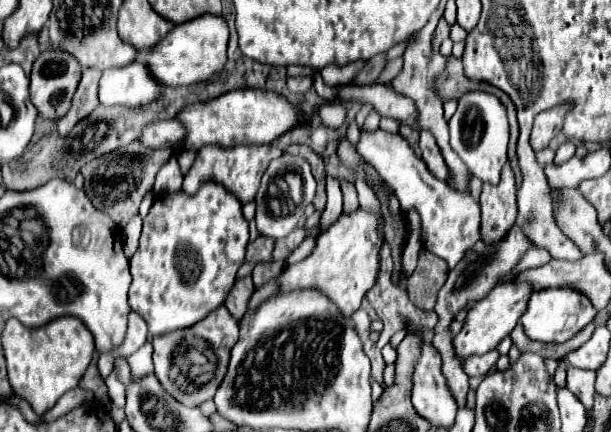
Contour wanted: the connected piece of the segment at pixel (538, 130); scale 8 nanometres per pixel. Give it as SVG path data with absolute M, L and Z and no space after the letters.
M560 105L560 107L554 107L554 109L538 115L538 119L534 121L534 127L532 127L532 135L530 135L530 147L534 151L546 149L550 139L560 133L566 113L568 113L568 107Z

